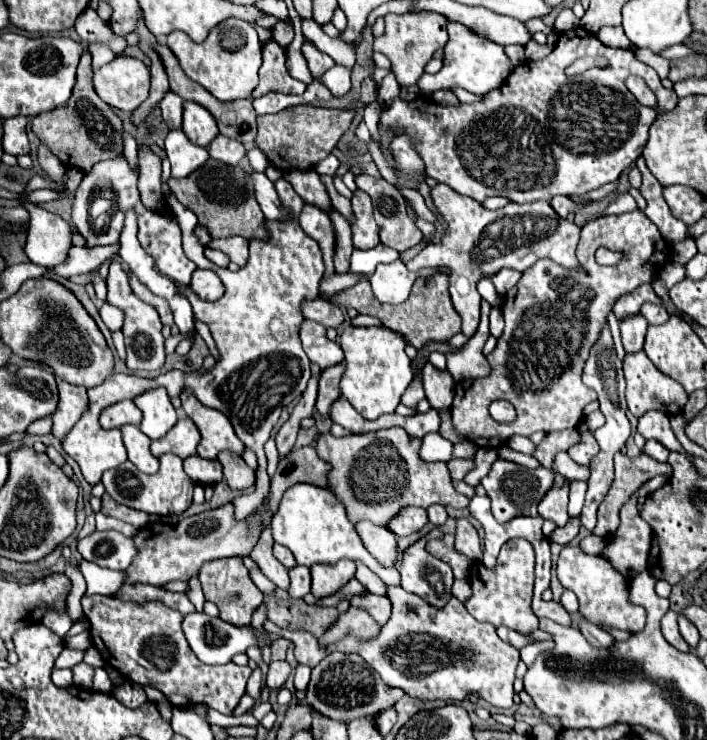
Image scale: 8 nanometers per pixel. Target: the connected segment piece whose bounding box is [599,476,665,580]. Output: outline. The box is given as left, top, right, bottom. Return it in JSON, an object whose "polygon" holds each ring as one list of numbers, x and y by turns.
{"polygon":[[655,476,651,480,647,480,619,510,619,526,617,530,611,534,613,540,609,540,605,544,605,548,601,550,599,556,603,556,605,560,609,560,617,572,623,572,623,576,627,576,627,580,631,580,631,576,635,576,635,572,643,572,643,568,647,568,647,556,649,556,649,546,651,546,651,526,647,522,641,522,639,510,637,510,637,498,647,496,651,492,655,492,657,488,661,488,665,484,665,476]]}

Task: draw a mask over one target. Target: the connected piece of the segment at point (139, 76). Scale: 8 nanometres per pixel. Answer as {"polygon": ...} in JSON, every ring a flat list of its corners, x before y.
{"polygon":[[115,56,109,64,101,66,99,70,93,70,93,88,95,88,97,96,111,108,117,108,123,112,133,112,149,96,149,68,137,58]]}

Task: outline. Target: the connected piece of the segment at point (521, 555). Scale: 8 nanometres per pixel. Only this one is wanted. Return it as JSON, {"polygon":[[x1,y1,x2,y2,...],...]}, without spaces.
{"polygon":[[513,538,503,544,497,568,489,570,481,564,473,566,471,586,473,596,467,600,467,612,477,618,479,622,489,622,493,626,507,626,521,634,529,634,537,630,537,618,531,610,531,596,533,596,533,578,535,578,535,554,531,544,523,538]]}

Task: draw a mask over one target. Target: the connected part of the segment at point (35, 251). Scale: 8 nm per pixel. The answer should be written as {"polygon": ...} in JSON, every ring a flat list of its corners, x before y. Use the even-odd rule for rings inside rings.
{"polygon":[[25,202,25,208,31,214,25,244,27,258,47,268,61,264,71,248,71,226,63,218,29,202]]}

